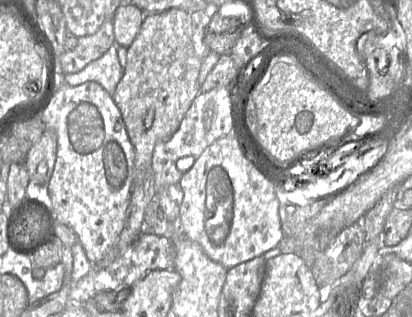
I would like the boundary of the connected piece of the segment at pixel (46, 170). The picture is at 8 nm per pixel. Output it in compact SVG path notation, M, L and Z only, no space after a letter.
M46 129L25 159L30 182L48 186L55 166L56 152L57 135L53 130Z

